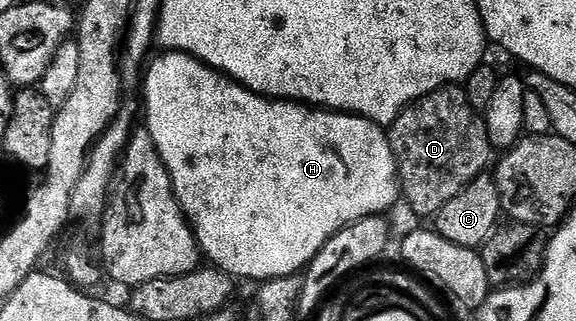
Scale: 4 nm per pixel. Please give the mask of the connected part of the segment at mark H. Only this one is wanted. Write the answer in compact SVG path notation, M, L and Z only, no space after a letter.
M165 51L162 57L154 56L148 62L143 73L145 85L145 121L144 128L149 130L151 139L155 139L157 154L169 172L173 184L173 195L185 212L185 220L197 236L197 243L206 258L209 257L216 268L222 269L234 279L246 277L252 283L270 281L272 277L291 277L300 274L321 248L343 227L352 221L364 217L376 217L388 214L388 209L399 201L399 182L397 180L397 160L391 151L386 130L366 117L355 117L352 113L338 113L328 109L319 109L302 105L296 101L274 101L271 97L260 97L245 88L238 81L232 81L225 74L204 65L198 57L186 53Z

